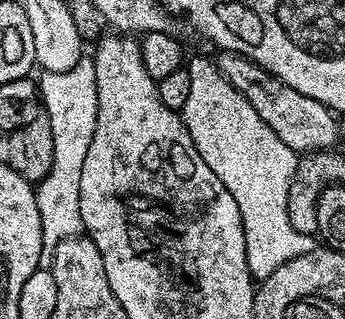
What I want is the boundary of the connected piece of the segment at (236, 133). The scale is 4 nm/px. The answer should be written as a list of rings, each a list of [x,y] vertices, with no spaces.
[[[210,58],[195,59],[190,63],[191,60],[185,67],[189,73],[189,101],[185,101],[181,112],[183,123],[187,126],[185,135],[193,141],[205,165],[209,165],[209,169],[213,169],[213,173],[221,177],[221,185],[225,185],[225,189],[233,193],[233,201],[237,203],[243,222],[245,253],[251,278],[260,281],[269,277],[273,269],[302,255],[309,255],[313,250],[312,236],[297,233],[297,229],[289,225],[287,198],[289,181],[295,172],[297,152],[289,149],[289,145],[285,145],[285,141],[281,141],[281,137],[277,137],[277,133],[273,133],[273,129],[269,129],[269,125],[265,125],[265,121],[257,117],[257,109],[253,109],[253,105],[249,105],[249,101],[245,101],[245,97],[241,97],[237,89],[233,89],[233,85],[229,85],[229,81],[223,79],[222,73],[216,69]]]

